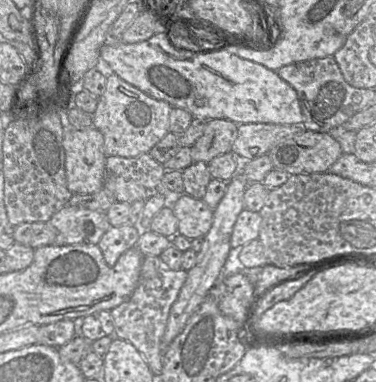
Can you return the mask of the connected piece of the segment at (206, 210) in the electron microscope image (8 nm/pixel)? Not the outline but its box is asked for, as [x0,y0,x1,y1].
[172,193,213,238]

